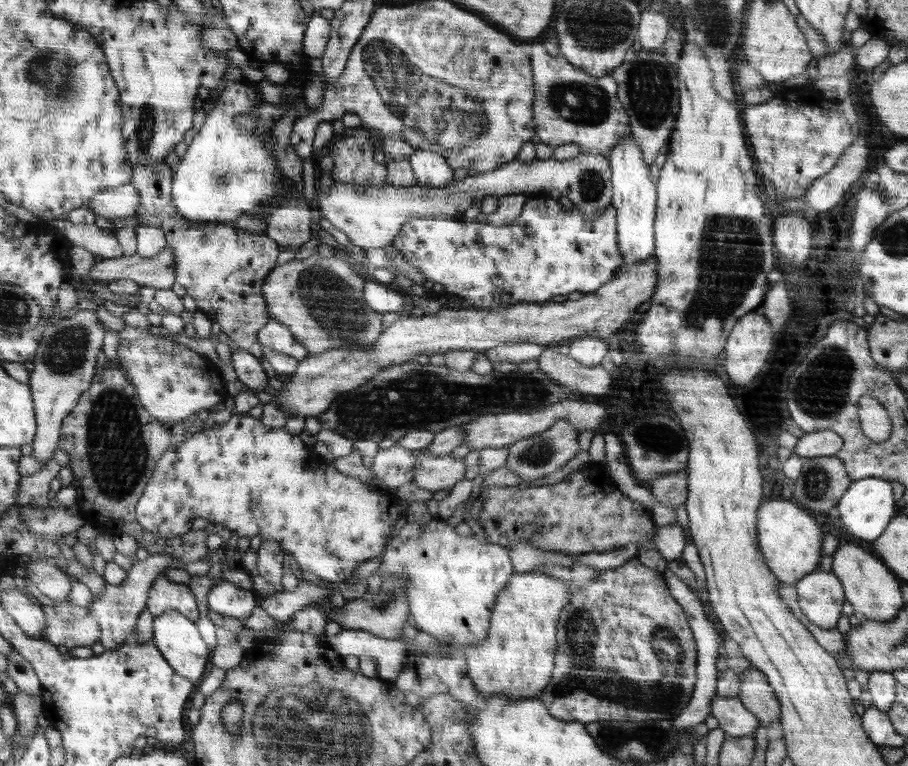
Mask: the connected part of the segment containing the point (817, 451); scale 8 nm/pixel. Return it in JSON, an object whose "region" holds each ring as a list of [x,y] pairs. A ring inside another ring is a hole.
{"region":[[[829,429],[804,433],[798,442],[791,452],[805,459],[835,456],[843,445],[842,438]]]}

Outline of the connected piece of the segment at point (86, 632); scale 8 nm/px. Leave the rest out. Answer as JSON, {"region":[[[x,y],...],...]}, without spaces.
{"region":[[[89,615],[80,619],[66,620],[59,616],[47,618],[41,638],[50,644],[64,645],[69,650],[75,646],[91,646],[100,642],[100,625]]]}

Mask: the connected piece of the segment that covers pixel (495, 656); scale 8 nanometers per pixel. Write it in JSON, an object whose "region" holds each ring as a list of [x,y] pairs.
{"region":[[[528,571],[512,576],[497,598],[487,638],[479,644],[470,644],[465,653],[468,673],[472,681],[475,682],[476,690],[479,690],[482,699],[506,697],[510,703],[516,703],[521,699],[537,697],[542,694],[542,690],[547,688],[546,684],[550,682],[552,670],[554,670],[554,652],[556,652],[554,624],[558,624],[561,610],[569,601],[574,589],[576,587],[572,587],[572,583],[569,581],[558,580],[543,572]]]}

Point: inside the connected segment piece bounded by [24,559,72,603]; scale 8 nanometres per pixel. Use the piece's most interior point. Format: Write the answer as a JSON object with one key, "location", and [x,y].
{"location":[48,579]}

